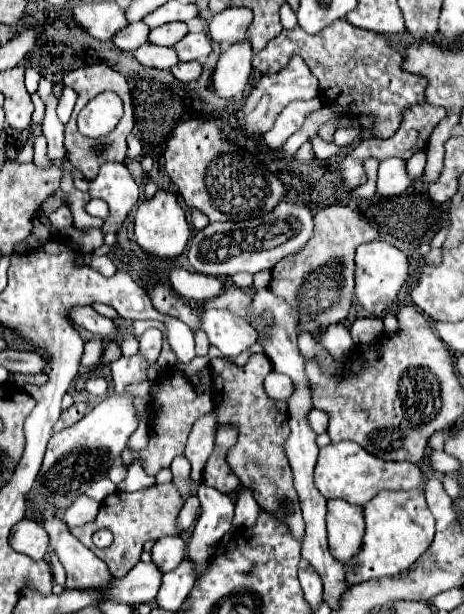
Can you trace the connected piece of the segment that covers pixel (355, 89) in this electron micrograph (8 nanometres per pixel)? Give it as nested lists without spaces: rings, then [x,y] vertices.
[[[345,19],[333,21],[317,35],[305,33],[299,25],[295,29],[283,29],[281,35],[271,39],[265,49],[257,51],[253,57],[253,69],[261,75],[279,73],[293,55],[303,57],[311,73],[319,79],[319,97],[327,107],[333,109],[333,115],[327,123],[321,125],[319,137],[331,143],[335,133],[335,121],[341,117],[371,117],[373,125],[369,127],[373,137],[389,139],[401,123],[401,111],[415,103],[423,103],[423,91],[427,87],[425,77],[411,75],[401,69],[401,55],[397,49],[385,41],[381,35],[365,29],[357,29]]]

